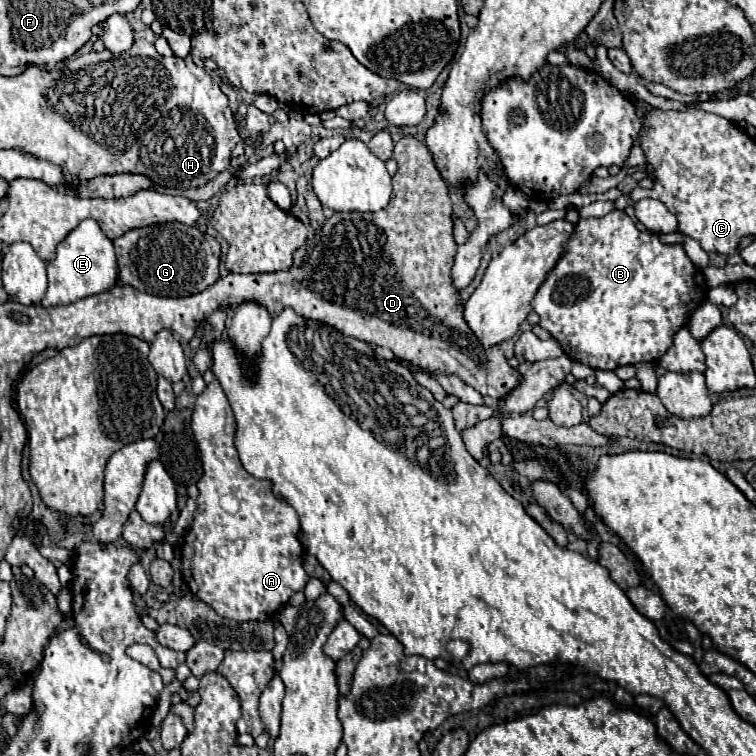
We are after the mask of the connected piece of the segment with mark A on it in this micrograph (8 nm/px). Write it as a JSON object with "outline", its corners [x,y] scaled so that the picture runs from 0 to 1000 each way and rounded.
{"outline":[[[282,501],[266,522],[261,522],[253,567],[266,597],[269,628],[261,636],[261,676],[255,684],[255,694],[245,710],[239,734],[242,766],[250,774],[253,784],[279,800],[292,816],[308,821],[358,819],[382,795],[382,790],[393,782],[401,782],[409,769],[409,761],[401,753],[401,724],[393,713],[396,681],[374,660],[361,655],[356,634],[337,634],[321,620],[308,586],[313,567],[311,552],[287,501]]]}

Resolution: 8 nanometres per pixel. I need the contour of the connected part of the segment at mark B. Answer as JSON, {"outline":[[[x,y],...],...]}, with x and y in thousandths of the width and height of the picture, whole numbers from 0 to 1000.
{"outline":[[[811,276],[800,287],[769,290],[761,298],[745,337],[713,380],[702,406],[713,417],[713,430],[739,451],[758,478],[779,483],[782,488],[811,491],[821,483],[869,480],[874,470],[885,464],[890,443],[906,433],[917,411],[935,398],[935,385],[930,361],[914,348],[898,321],[874,321],[869,308],[845,306],[827,279]]]}

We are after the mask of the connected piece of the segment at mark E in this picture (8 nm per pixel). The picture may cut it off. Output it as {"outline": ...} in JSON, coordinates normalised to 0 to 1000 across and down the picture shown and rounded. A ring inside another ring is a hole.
{"outline":[[[112,290],[104,295],[102,303],[97,303],[78,324],[75,324],[75,337],[70,345],[62,348],[62,366],[65,366],[65,380],[62,390],[54,398],[57,406],[67,403],[91,403],[99,401],[110,393],[128,390],[134,385],[144,385],[155,377],[157,366],[157,353],[152,343],[152,329],[147,316],[139,313],[128,292]]]}

